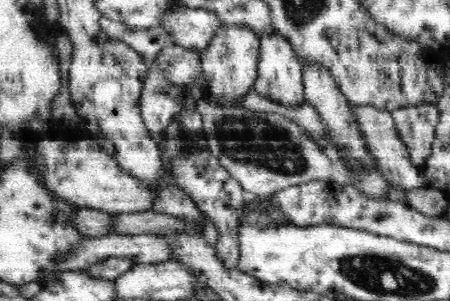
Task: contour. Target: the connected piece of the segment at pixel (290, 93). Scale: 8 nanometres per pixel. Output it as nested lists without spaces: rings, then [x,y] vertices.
[[[275,30],[260,39],[260,58],[258,63],[258,76],[254,85],[254,91],[259,95],[295,109],[304,104],[303,70],[301,63],[294,57],[293,48]]]

